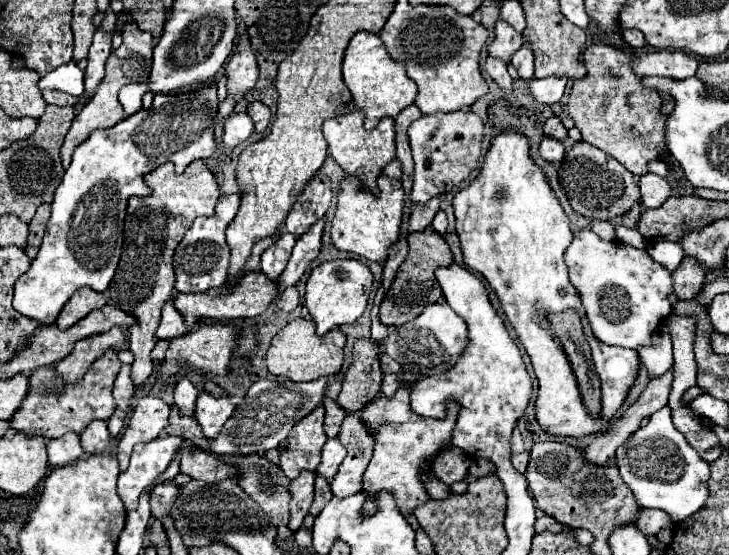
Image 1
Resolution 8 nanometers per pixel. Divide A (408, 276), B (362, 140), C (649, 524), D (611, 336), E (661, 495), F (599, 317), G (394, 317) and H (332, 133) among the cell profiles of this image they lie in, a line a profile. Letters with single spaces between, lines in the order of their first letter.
A G
B H
C
D F
E

